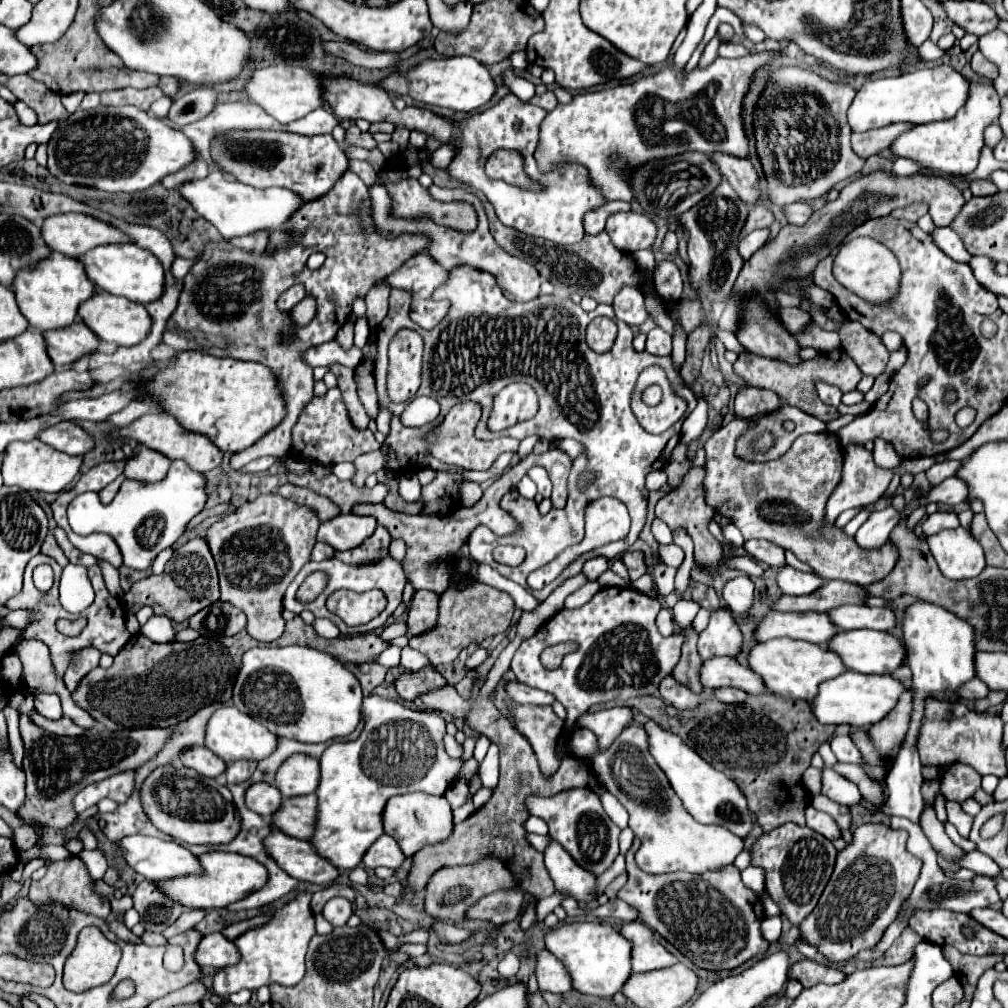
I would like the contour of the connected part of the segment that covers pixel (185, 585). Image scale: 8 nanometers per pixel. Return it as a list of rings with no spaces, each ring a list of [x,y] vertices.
[[[201,537],[191,539],[183,547],[175,549],[161,575],[149,575],[133,583],[133,587],[123,595],[127,613],[137,613],[141,607],[149,605],[155,609],[157,615],[165,615],[173,621],[187,621],[191,615],[213,605],[217,599],[219,599],[219,583],[215,559],[211,555],[207,541]]]

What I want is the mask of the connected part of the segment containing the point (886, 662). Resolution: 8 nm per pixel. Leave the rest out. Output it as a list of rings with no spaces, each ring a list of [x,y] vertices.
[[[871,629],[841,631],[837,637],[833,637],[829,641],[829,647],[833,651],[837,651],[841,655],[841,659],[845,659],[845,663],[851,671],[857,671],[857,673],[877,673],[877,675],[893,673],[909,657],[903,641],[899,637],[895,637],[893,633],[887,633],[887,631],[871,631]]]

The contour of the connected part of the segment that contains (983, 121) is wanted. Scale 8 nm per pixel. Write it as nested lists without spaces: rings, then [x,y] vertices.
[[[973,81],[969,103],[961,107],[961,111],[947,121],[917,125],[913,131],[907,131],[893,143],[891,151],[897,157],[909,157],[921,161],[931,171],[941,171],[941,175],[969,175],[979,161],[979,153],[983,149],[983,131],[995,123],[999,117],[999,99],[991,85],[981,85]]]

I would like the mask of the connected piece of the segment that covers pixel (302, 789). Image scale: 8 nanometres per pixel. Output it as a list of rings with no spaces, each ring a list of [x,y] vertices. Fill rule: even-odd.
[[[293,755],[277,771],[275,785],[283,797],[315,793],[321,781],[319,761],[309,755]]]

